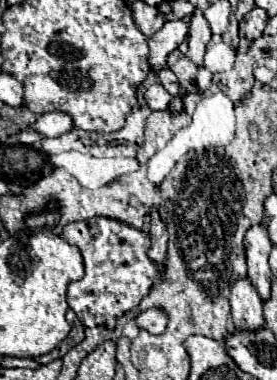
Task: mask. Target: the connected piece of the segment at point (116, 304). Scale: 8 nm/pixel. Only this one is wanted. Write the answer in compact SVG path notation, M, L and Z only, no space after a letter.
M91 218L65 226L61 236L83 254L85 276L67 286L67 302L87 328L105 324L107 318L119 318L135 308L161 274L161 268L147 258L151 246L149 234L127 226L125 222Z

